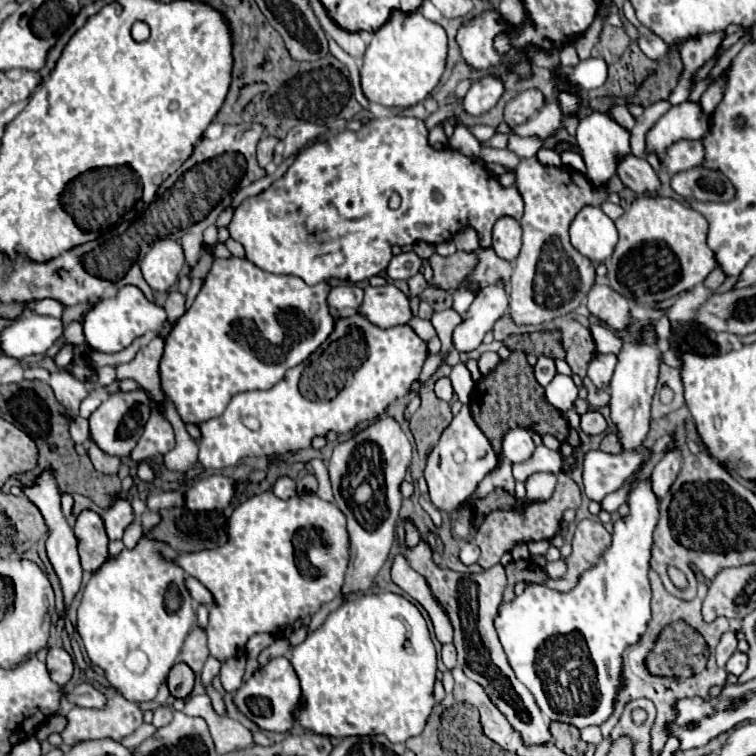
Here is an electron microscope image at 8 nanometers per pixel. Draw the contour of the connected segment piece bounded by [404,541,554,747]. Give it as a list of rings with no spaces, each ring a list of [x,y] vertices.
[[[420,541],[410,551],[404,551],[404,555],[408,557],[412,569],[424,575],[434,597],[448,613],[454,627],[454,645],[458,651],[458,663],[464,669],[464,673],[484,687],[484,691],[490,695],[490,701],[502,711],[502,715],[506,715],[508,723],[514,727],[514,731],[518,731],[526,747],[554,743],[554,737],[550,733],[550,721],[540,713],[532,693],[514,677],[506,661],[504,649],[498,641],[498,635],[494,631],[494,617],[502,601],[502,591],[506,587],[504,567],[498,563],[482,573],[456,573],[452,569],[440,569],[432,563],[430,545],[424,541]]]

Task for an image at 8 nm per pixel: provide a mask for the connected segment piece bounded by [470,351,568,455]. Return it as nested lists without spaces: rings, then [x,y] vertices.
[[[512,351],[506,361],[500,361],[494,371],[490,371],[484,379],[480,379],[474,385],[474,393],[470,397],[470,411],[482,433],[490,439],[492,447],[498,451],[498,455],[502,435],[512,427],[526,427],[538,431],[540,435],[550,433],[560,443],[564,443],[568,437],[568,421],[564,413],[554,409],[546,401],[544,387],[534,379],[534,369],[528,365],[526,353],[522,351]]]

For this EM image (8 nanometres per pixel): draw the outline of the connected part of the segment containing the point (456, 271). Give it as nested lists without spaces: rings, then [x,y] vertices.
[[[456,251],[450,257],[440,257],[434,253],[428,261],[434,269],[434,279],[428,285],[444,291],[458,291],[464,287],[474,295],[480,291],[480,287],[472,281],[474,269],[478,265],[478,257],[474,253]]]

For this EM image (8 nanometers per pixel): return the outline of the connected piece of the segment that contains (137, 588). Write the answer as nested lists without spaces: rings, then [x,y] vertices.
[[[142,537],[134,549],[124,549],[116,559],[108,559],[88,581],[78,607],[78,633],[88,657],[104,671],[106,681],[132,703],[152,701],[170,669],[178,663],[182,643],[196,623],[192,597],[184,587],[186,573],[160,555],[160,543]]]

